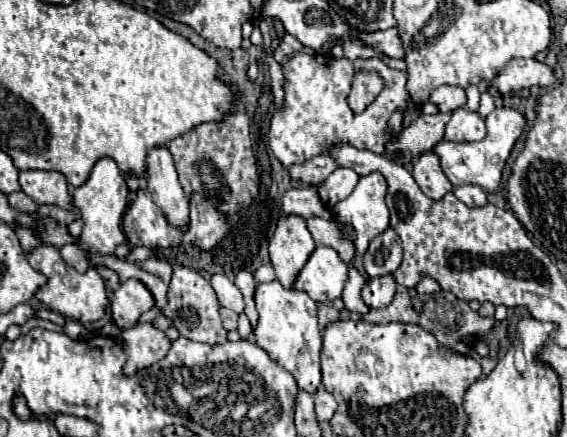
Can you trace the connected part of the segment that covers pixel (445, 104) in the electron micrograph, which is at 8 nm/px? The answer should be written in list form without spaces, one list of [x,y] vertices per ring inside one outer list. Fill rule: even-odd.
[[[441,86],[431,94],[429,100],[437,104],[441,112],[453,112],[455,108],[465,106],[465,90],[455,86]]]

